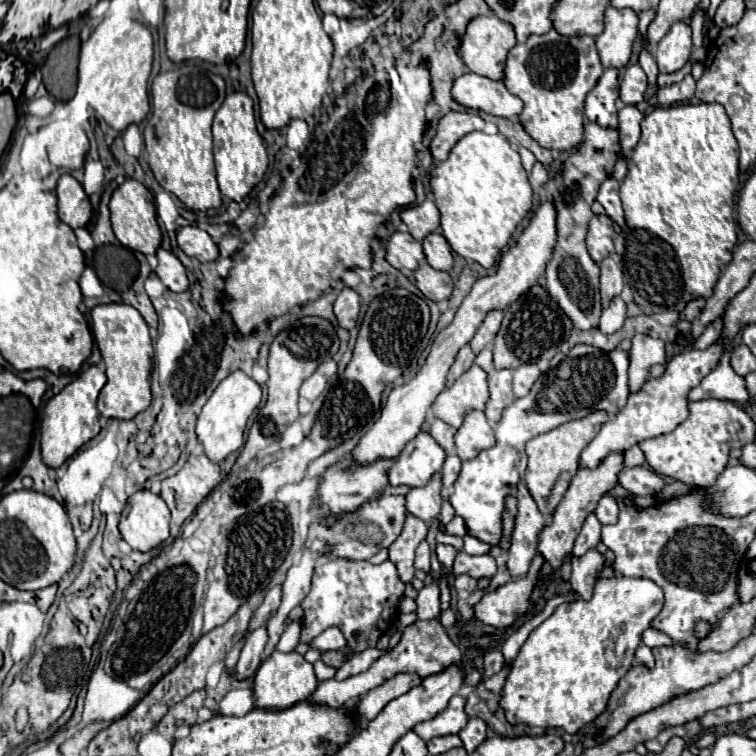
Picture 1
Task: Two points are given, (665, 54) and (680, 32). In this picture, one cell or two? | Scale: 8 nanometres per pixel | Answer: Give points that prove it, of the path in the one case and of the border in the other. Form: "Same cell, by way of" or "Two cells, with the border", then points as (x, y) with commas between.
Same cell, by way of (672, 43)

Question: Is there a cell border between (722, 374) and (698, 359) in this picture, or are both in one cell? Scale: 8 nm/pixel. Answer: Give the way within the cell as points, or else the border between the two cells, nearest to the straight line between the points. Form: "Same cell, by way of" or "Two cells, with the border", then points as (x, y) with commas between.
Two cells, with the border (689, 401), (688, 394), (690, 390), (698, 386), (718, 366), (727, 349)

